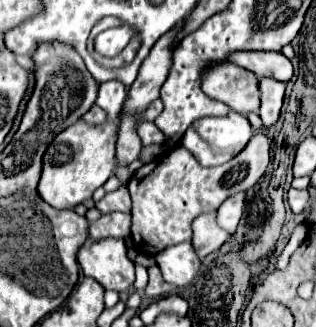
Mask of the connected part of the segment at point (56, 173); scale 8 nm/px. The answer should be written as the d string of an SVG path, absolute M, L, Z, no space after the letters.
M82 120L60 132L44 152L38 196L56 210L76 208L84 200L90 200L94 190L100 188L114 174L116 134L118 126L112 126L112 122L104 122L100 126L88 126Z

